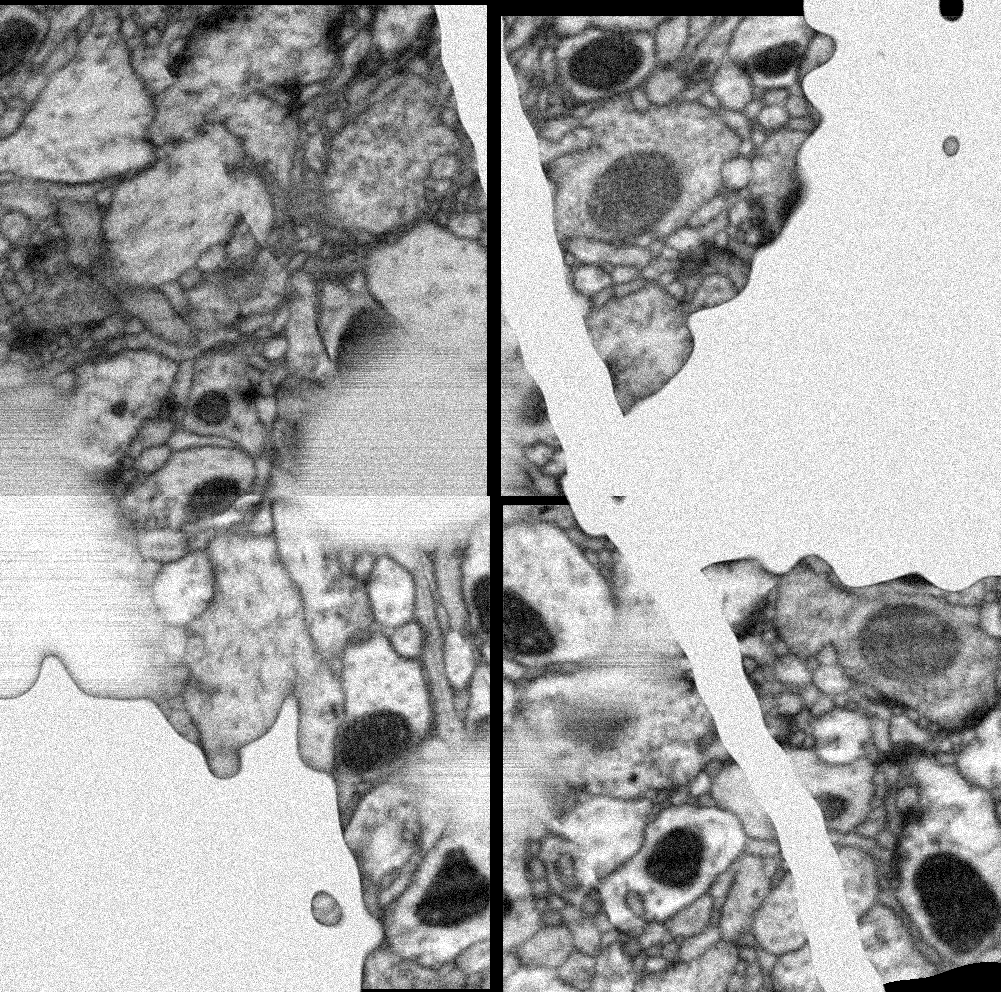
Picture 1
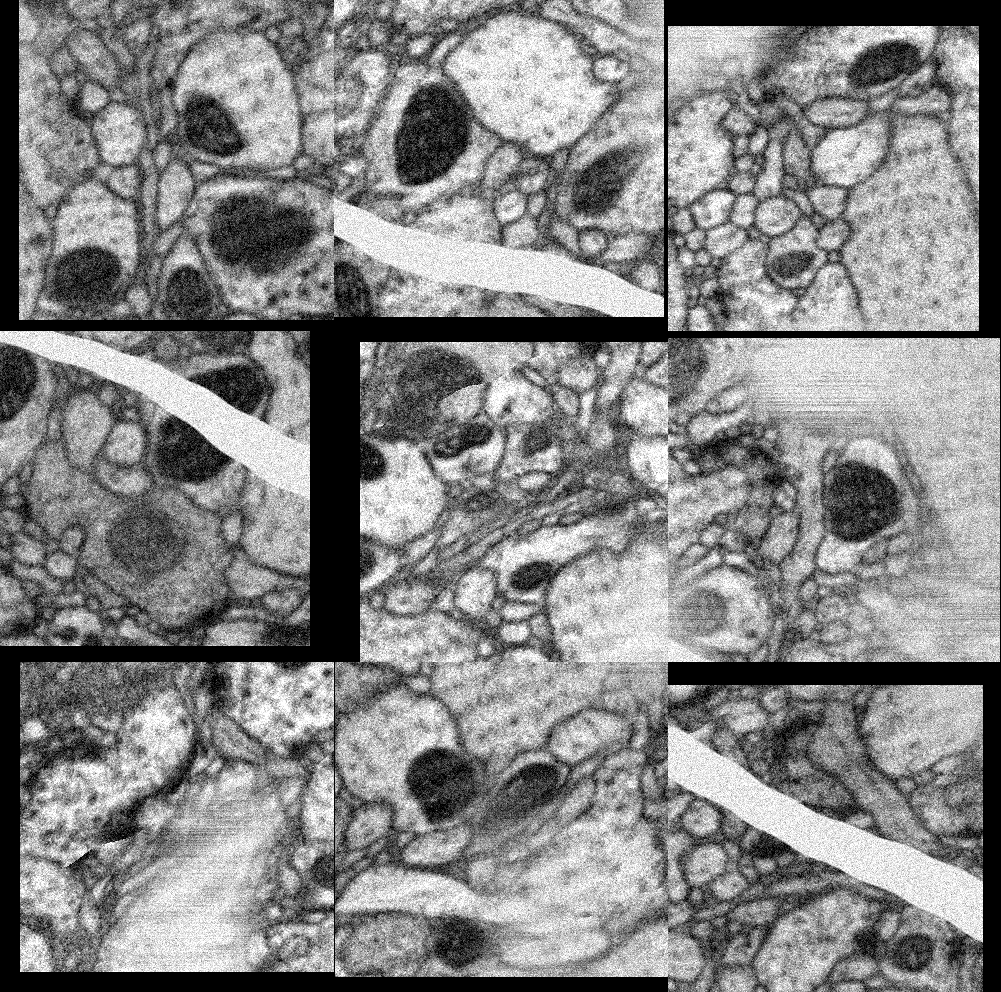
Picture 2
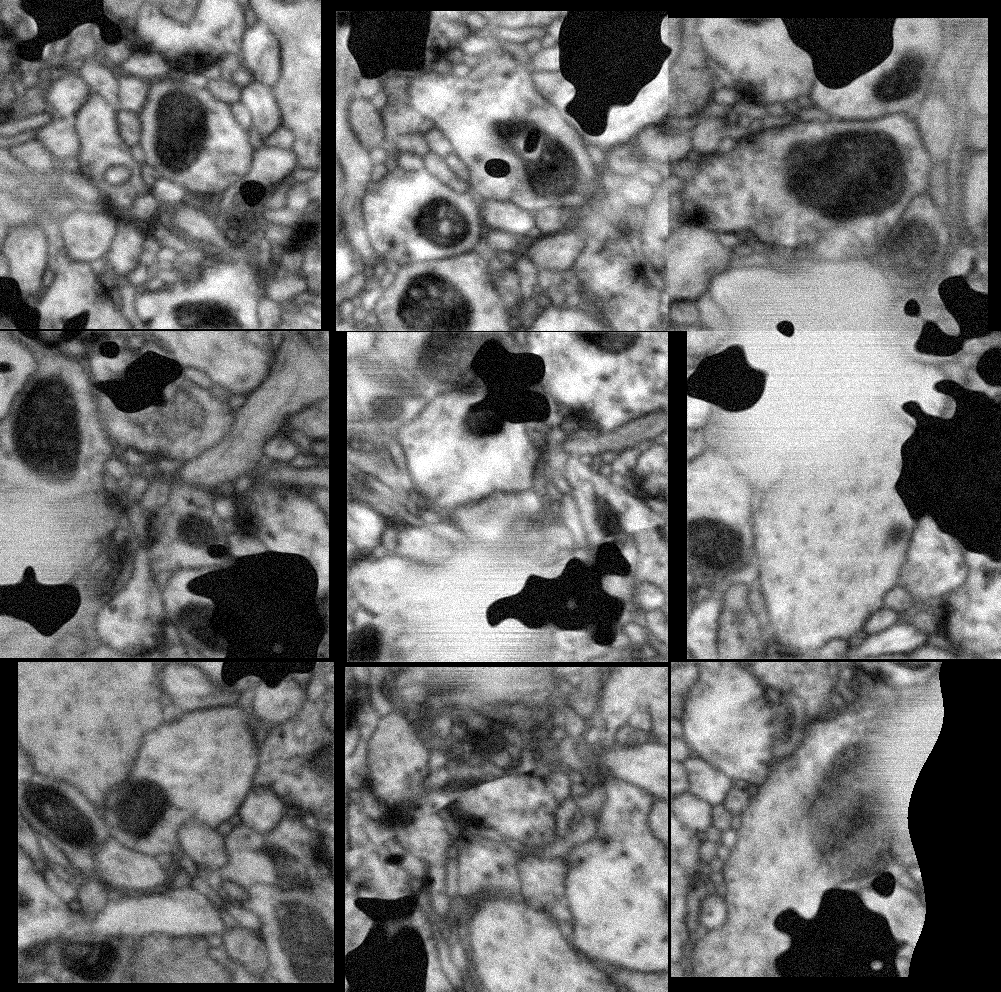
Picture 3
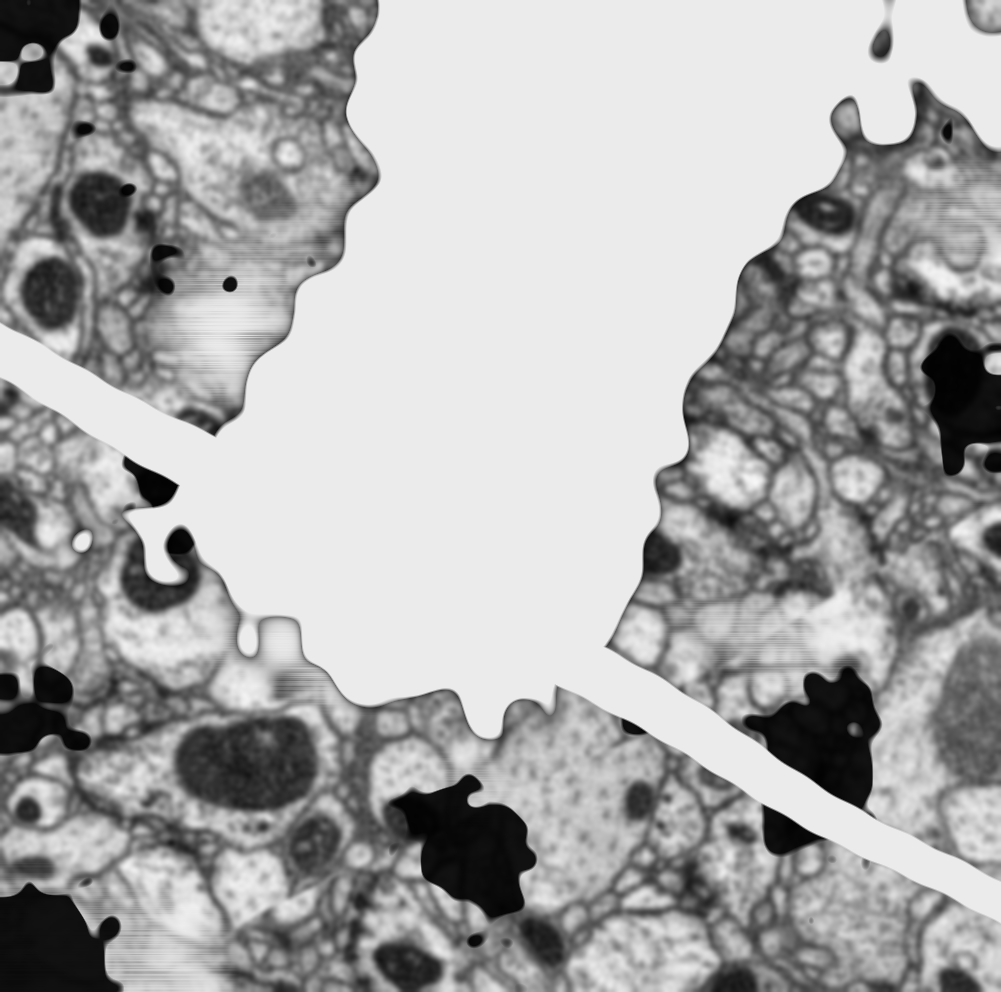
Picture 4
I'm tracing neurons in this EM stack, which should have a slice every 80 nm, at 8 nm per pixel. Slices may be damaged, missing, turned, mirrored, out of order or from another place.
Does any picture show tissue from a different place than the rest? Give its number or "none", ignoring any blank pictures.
none

